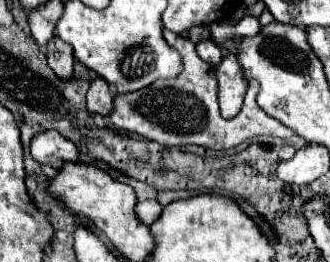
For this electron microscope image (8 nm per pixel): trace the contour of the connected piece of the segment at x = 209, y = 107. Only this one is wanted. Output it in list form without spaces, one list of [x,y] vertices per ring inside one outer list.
[[[163,31],[165,41],[175,47],[183,61],[183,71],[175,79],[157,79],[145,89],[127,95],[115,95],[113,111],[109,113],[111,123],[127,133],[137,133],[151,141],[157,141],[165,147],[181,147],[181,145],[201,145],[209,149],[231,149],[241,145],[243,141],[255,135],[271,135],[283,141],[291,139],[295,133],[281,125],[277,119],[269,117],[263,109],[259,109],[255,97],[259,93],[259,85],[255,81],[249,83],[243,109],[233,119],[223,119],[219,115],[217,103],[217,79],[215,69],[201,61],[195,53],[195,43],[183,39],[173,31]]]

